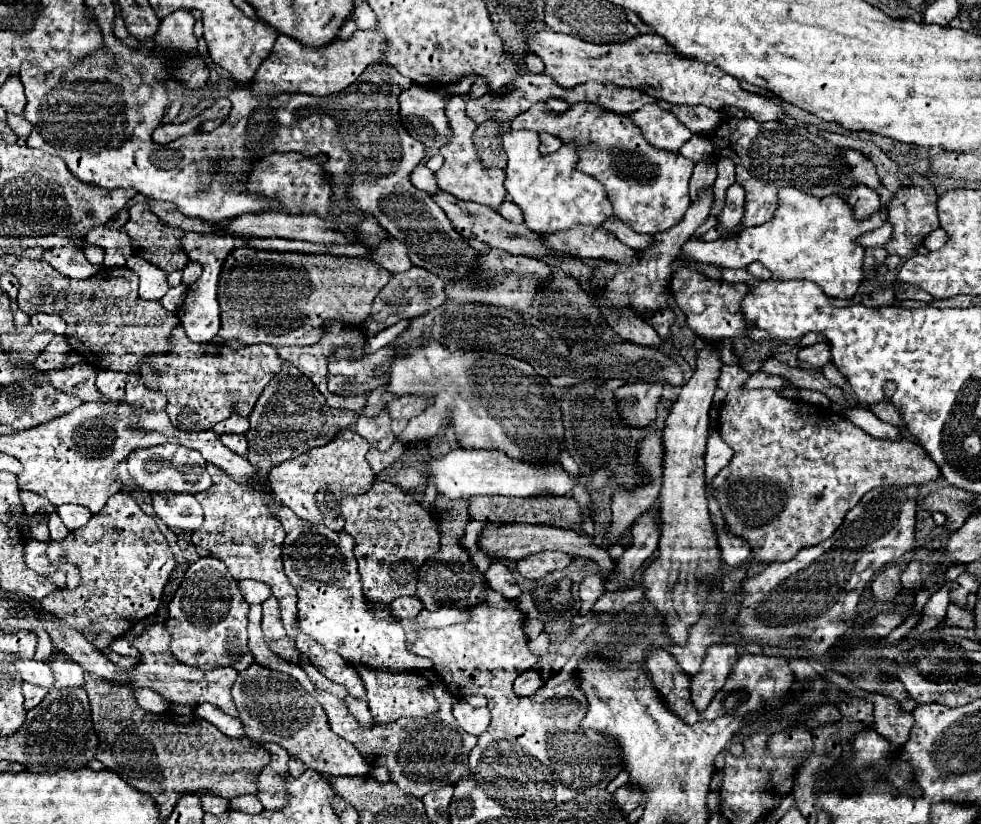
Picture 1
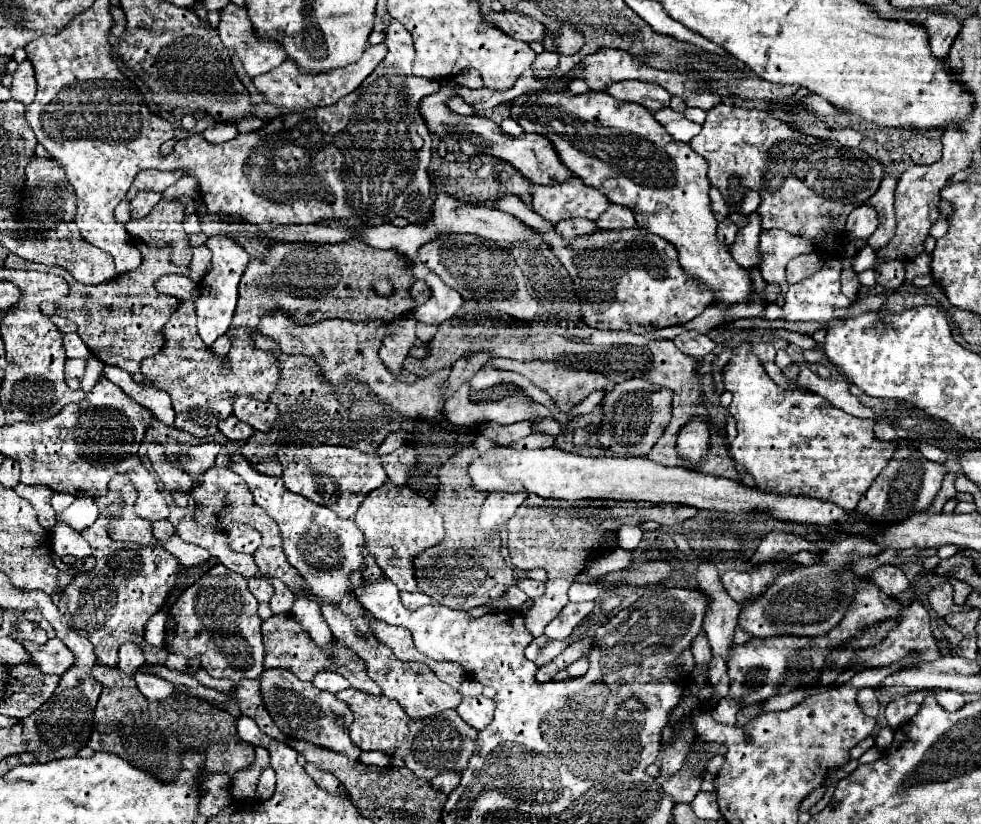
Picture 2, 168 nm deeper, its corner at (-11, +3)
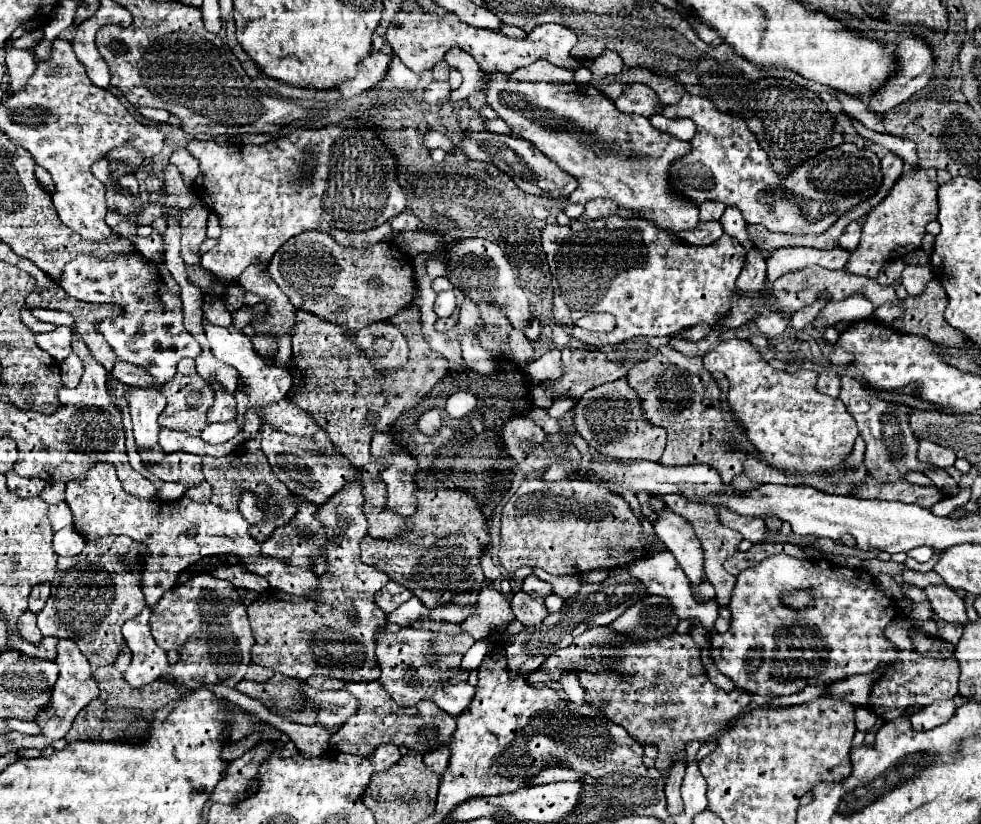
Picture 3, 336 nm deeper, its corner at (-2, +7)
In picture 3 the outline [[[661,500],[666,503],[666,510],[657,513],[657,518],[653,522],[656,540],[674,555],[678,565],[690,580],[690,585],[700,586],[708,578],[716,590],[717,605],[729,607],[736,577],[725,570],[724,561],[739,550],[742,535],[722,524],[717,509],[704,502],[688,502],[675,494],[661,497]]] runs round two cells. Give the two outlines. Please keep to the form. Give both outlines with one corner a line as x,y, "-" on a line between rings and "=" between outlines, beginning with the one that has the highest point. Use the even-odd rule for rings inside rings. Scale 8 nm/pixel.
675,494
661,497
661,500
666,503
668,509
675,512
675,514
679,514
679,516
683,516
692,524
695,534
697,534
697,538
704,549
704,570
706,578
708,578
710,584
712,584
714,590
716,590
715,602
718,606
729,607
729,600
736,583
736,577
725,570
724,561
739,550
739,544
741,540
743,540
742,535
740,535
740,532
722,524
722,521
719,520
717,509
704,504
704,502
688,502
=
666,507
666,510
657,513
653,526
656,540
674,555
690,585
700,586
706,580
704,549
692,524

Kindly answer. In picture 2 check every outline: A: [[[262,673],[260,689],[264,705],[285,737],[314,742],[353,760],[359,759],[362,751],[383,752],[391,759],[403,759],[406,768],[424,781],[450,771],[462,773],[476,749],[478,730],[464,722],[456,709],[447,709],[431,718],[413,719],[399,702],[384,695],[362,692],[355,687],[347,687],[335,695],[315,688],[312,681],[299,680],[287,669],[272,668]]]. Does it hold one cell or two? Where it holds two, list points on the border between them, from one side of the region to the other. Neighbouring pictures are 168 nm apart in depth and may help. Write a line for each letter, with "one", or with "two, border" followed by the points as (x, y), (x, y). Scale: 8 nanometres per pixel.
A: two, border (335, 695), (348, 705), (353, 715), (349, 726), (349, 735), (362, 750)

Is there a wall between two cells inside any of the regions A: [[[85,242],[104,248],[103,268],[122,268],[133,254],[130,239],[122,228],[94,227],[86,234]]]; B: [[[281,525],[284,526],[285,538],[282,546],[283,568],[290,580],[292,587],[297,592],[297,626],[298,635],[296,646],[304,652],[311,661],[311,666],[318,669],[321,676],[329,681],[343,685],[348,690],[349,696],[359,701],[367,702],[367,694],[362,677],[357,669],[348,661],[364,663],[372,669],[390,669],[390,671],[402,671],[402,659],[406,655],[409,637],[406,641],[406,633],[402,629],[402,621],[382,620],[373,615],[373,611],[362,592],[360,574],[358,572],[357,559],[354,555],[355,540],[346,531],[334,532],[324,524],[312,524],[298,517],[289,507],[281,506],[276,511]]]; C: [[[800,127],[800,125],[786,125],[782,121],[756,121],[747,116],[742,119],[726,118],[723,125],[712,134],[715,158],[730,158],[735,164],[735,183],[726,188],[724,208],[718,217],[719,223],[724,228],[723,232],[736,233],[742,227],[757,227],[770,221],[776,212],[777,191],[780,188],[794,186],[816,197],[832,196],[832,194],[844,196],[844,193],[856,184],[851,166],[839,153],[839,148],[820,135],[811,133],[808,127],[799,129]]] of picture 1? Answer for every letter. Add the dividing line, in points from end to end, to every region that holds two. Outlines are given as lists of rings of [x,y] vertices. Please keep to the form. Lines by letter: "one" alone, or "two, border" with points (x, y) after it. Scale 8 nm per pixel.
A: one
B: two, border (299, 632), (303, 632), (312, 641), (317, 642), (326, 649), (338, 652), (347, 661)
C: two, border (735, 182), (744, 191), (742, 220), (738, 225), (739, 228)

